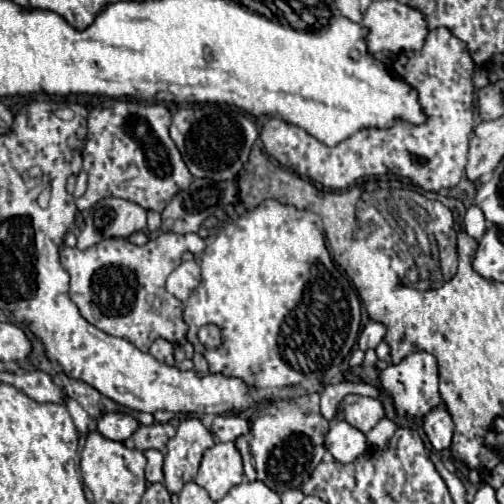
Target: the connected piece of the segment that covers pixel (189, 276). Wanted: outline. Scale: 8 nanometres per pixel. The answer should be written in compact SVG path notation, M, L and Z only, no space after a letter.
M185 261L167 277L167 291L179 301L187 301L193 289L201 283L201 269L197 261Z

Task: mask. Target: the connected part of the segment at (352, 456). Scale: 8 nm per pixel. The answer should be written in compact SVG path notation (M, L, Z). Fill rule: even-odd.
M337 419L331 423L325 447L339 463L351 463L367 449L367 441L359 429L349 425L345 419Z

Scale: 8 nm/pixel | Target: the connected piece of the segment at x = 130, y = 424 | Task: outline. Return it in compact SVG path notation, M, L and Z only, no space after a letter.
M105 413L99 421L97 421L97 429L103 437L111 439L111 441L125 441L129 439L135 429L139 427L137 419L129 413Z

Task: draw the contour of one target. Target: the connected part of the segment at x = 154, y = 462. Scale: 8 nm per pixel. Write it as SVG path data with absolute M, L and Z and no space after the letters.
M145 451L147 467L145 467L145 479L149 483L163 481L163 453L161 451Z

